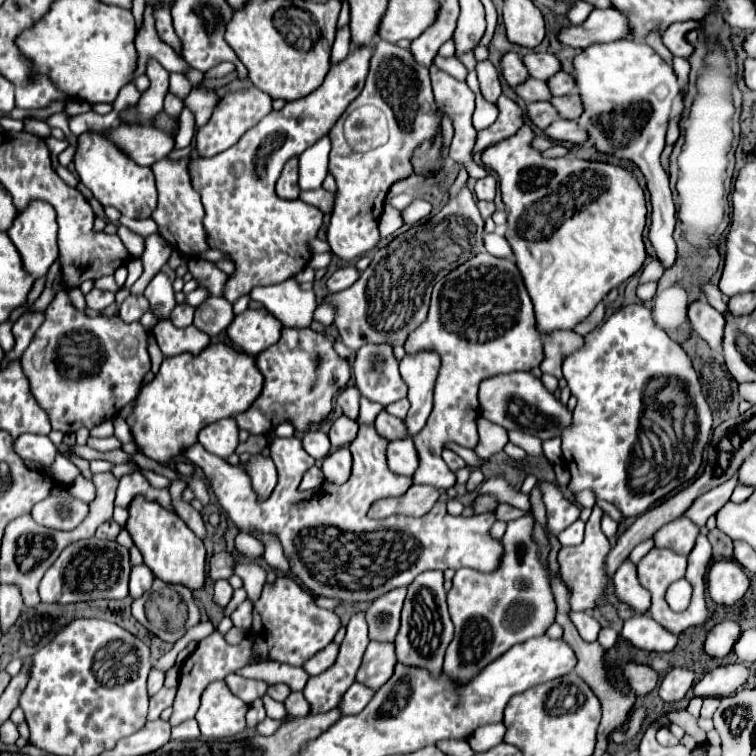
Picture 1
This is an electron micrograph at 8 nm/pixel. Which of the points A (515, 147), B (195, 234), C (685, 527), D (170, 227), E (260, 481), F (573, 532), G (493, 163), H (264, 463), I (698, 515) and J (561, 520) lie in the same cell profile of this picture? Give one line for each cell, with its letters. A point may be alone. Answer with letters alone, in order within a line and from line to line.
A G
B D
C
E H
F
I
J

